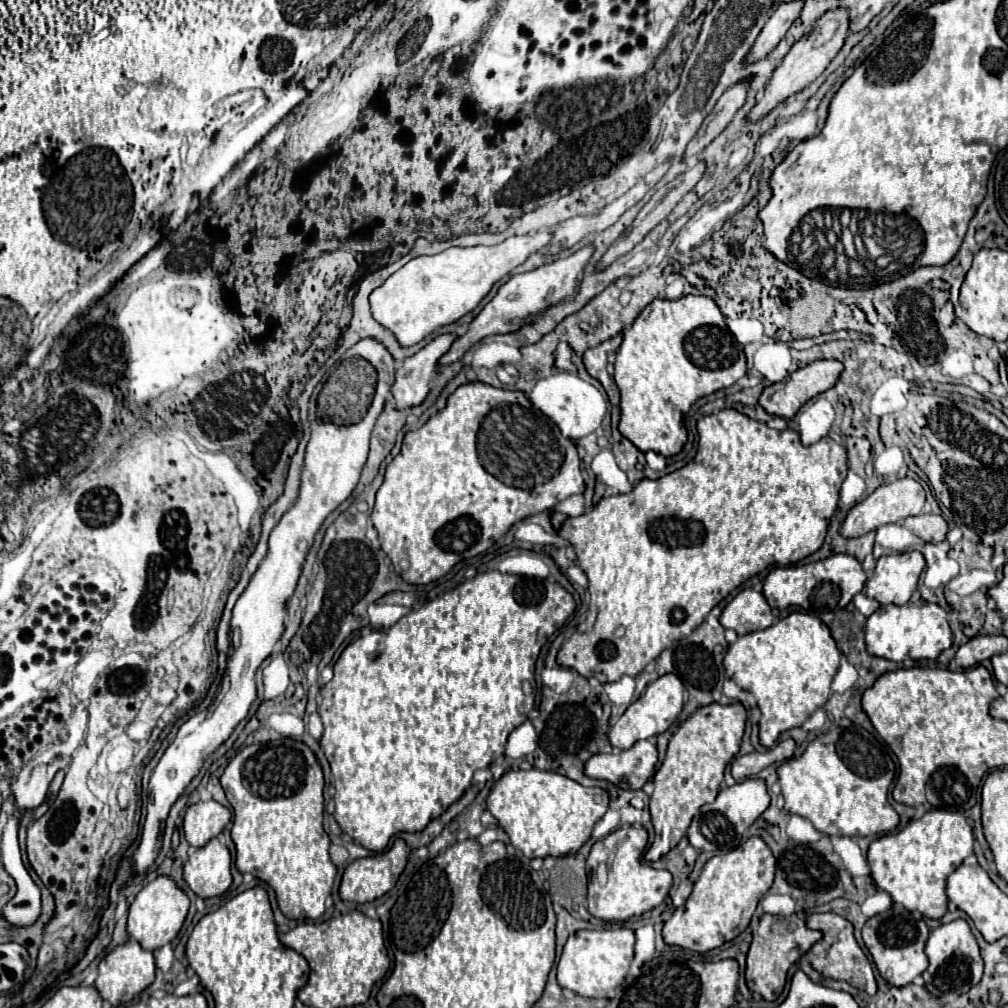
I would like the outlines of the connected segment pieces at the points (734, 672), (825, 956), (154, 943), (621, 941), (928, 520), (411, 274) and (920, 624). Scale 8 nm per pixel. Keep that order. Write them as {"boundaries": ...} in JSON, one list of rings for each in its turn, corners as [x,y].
{"boundaries":[[[[793,612],[787,618],[781,618],[779,622],[775,622],[773,626],[769,626],[765,630],[757,630],[757,632],[739,636],[739,640],[729,646],[723,666],[725,666],[727,676],[739,688],[743,688],[755,696],[757,706],[761,710],[759,740],[763,746],[771,748],[775,744],[775,740],[781,736],[781,732],[801,726],[817,708],[821,708],[829,700],[831,680],[839,668],[839,658],[841,658],[841,652],[829,634],[829,628],[811,614]]],[[[825,912],[825,914],[809,914],[807,916],[807,926],[815,928],[823,934],[823,938],[819,942],[815,942],[811,946],[811,950],[805,954],[805,958],[811,962],[811,966],[821,972],[823,976],[829,976],[833,980],[845,980],[851,986],[865,990],[869,996],[873,996],[877,992],[877,984],[875,984],[875,976],[873,976],[873,968],[865,956],[865,952],[861,950],[861,946],[857,944],[855,936],[853,936],[853,924],[849,920],[845,920],[839,914],[833,912]]],[[[159,876],[147,886],[143,886],[143,890],[129,906],[127,934],[129,938],[135,938],[143,946],[143,950],[157,950],[169,944],[179,934],[185,922],[187,910],[189,910],[189,898],[175,886],[173,880],[169,880],[167,876]]],[[[629,928],[613,930],[577,930],[565,942],[559,966],[557,982],[561,988],[569,988],[585,998],[605,998],[625,978],[633,960],[635,934]]],[[[919,514],[919,516],[907,518],[903,522],[903,526],[907,530],[911,530],[915,536],[919,536],[923,542],[931,542],[931,544],[943,542],[945,534],[949,530],[947,522],[935,514]]],[[[539,232],[535,240],[537,244],[531,244],[529,234],[511,236],[497,246],[449,248],[435,256],[413,258],[369,296],[373,318],[393,330],[403,346],[417,344],[435,328],[453,324],[471,312],[489,294],[495,282],[505,278],[513,268],[521,266],[531,254],[544,250],[552,240],[552,233]]],[[[919,602],[919,604],[905,604],[905,606],[881,606],[877,608],[869,618],[865,626],[865,642],[867,652],[885,660],[903,662],[907,658],[911,660],[923,660],[923,658],[937,658],[945,648],[951,646],[953,634],[947,622],[947,612],[939,604]]]]}

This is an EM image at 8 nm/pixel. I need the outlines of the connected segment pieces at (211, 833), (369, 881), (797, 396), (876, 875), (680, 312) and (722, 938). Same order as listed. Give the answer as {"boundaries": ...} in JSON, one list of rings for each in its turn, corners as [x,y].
{"boundaries":[[[[215,800],[191,804],[183,816],[185,840],[193,848],[203,848],[211,838],[221,834],[229,820],[231,812]]],[[[397,838],[391,846],[391,850],[383,852],[383,854],[375,854],[375,856],[367,856],[367,858],[359,858],[355,862],[351,862],[345,872],[343,872],[343,878],[341,878],[341,886],[339,886],[339,896],[347,902],[357,902],[357,904],[365,904],[365,902],[373,902],[375,898],[383,896],[385,892],[389,892],[399,874],[403,872],[407,864],[407,844]]],[[[815,360],[811,364],[807,364],[805,368],[799,368],[797,372],[789,374],[785,380],[777,382],[777,384],[771,384],[763,390],[761,398],[759,398],[759,404],[763,406],[763,410],[767,414],[773,414],[773,416],[783,416],[783,418],[793,418],[797,414],[797,410],[811,398],[819,396],[821,392],[829,390],[835,386],[835,382],[839,380],[839,374],[843,370],[843,364],[839,360]]],[[[933,808],[903,830],[885,834],[869,844],[867,864],[873,884],[889,892],[895,904],[917,910],[927,918],[941,918],[947,912],[945,880],[969,854],[973,854],[973,842],[971,826],[961,812]]],[[[685,296],[679,300],[653,300],[647,304],[633,326],[623,334],[623,342],[615,360],[615,382],[621,392],[621,422],[619,432],[631,440],[643,452],[657,452],[661,456],[673,456],[681,452],[687,442],[687,430],[683,416],[691,404],[717,390],[733,386],[747,372],[743,346],[735,342],[733,334],[725,326],[725,318],[719,306],[705,296]]],[[[751,836],[743,846],[707,860],[683,910],[673,912],[663,926],[665,944],[707,952],[739,936],[749,926],[761,896],[773,884],[775,864],[775,856],[759,836]]]]}

